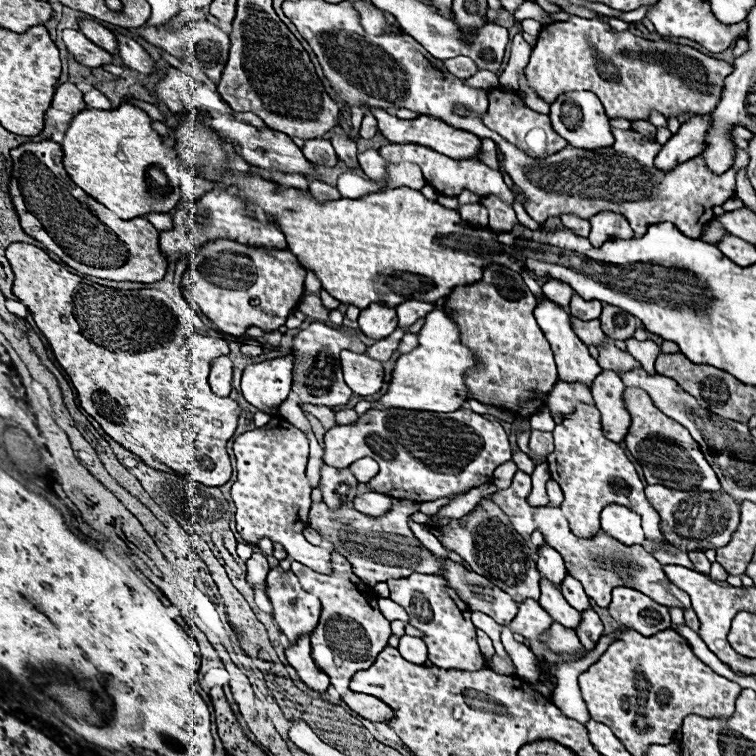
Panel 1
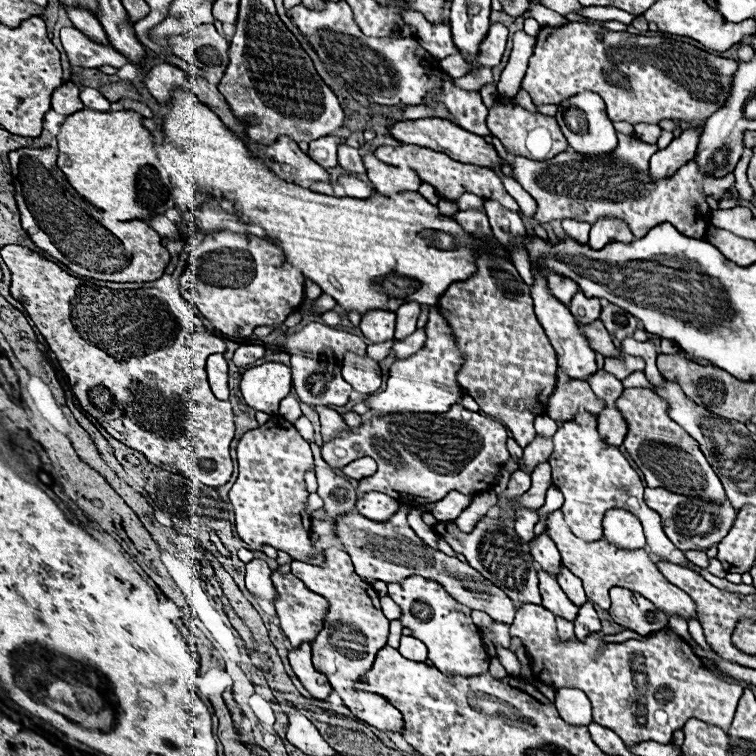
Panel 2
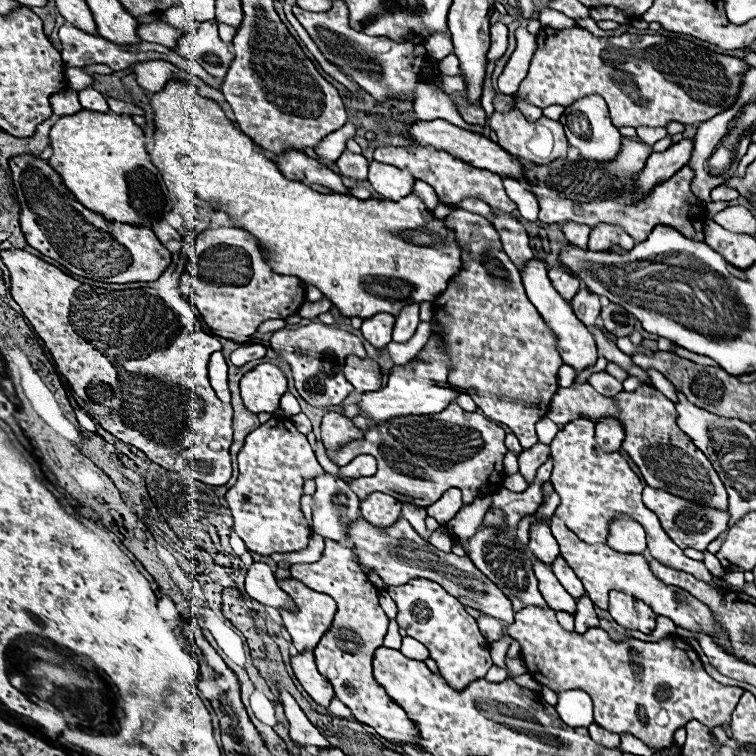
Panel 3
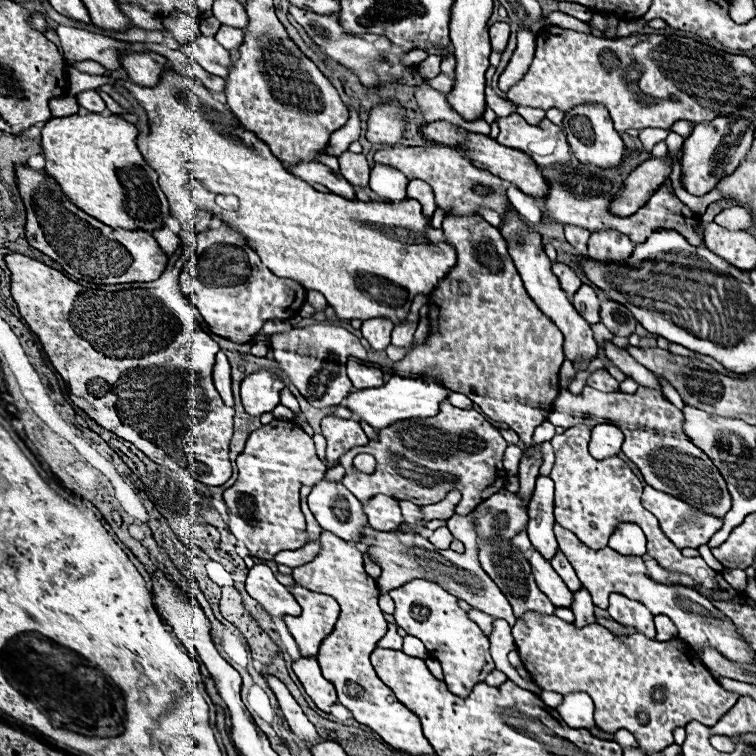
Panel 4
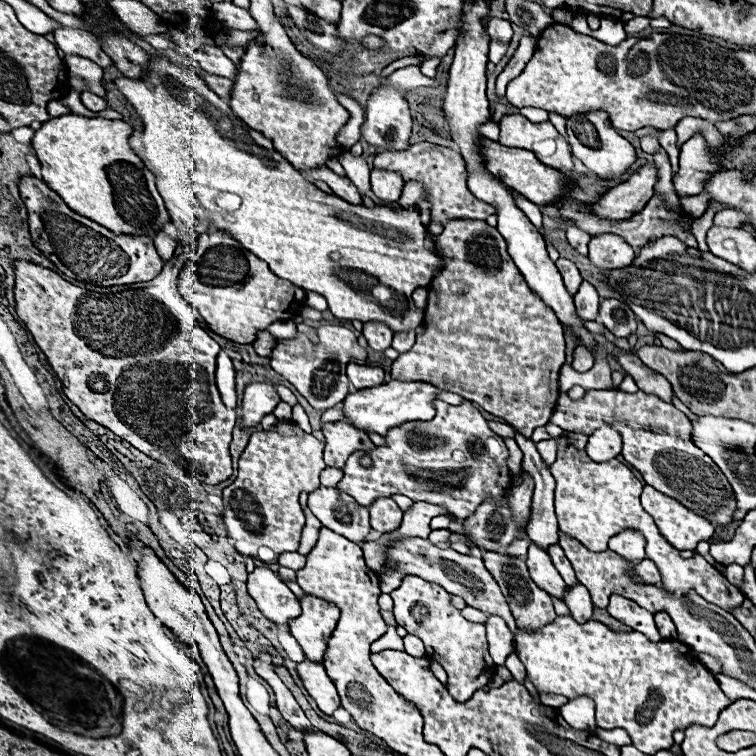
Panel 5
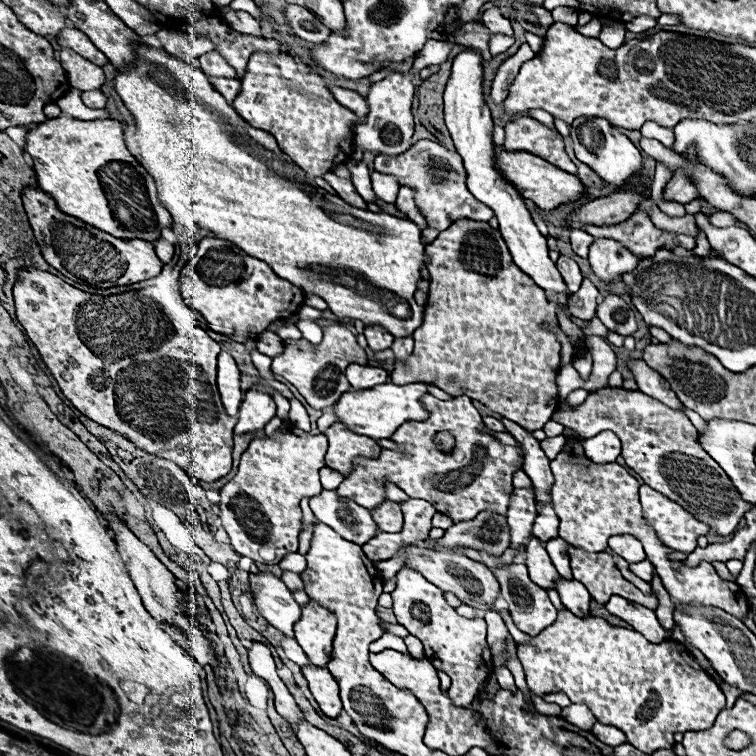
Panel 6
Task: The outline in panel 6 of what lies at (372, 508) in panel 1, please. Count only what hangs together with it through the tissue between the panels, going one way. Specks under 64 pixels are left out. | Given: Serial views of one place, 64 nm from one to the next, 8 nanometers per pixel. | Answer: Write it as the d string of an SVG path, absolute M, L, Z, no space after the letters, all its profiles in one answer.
M384 500L378 508L372 510L372 518L376 520L376 526L382 532L400 532L402 530L404 518L402 518L400 506L396 502Z

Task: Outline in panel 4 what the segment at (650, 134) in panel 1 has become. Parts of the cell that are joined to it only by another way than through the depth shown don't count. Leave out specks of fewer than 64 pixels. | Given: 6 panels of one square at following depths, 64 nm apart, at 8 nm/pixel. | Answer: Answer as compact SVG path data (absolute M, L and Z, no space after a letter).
M642 128L640 130L640 140L642 140L642 146L646 152L652 152L652 148L662 142L664 138L668 136L668 130L662 130L662 128L656 128L656 130L648 130L648 128Z

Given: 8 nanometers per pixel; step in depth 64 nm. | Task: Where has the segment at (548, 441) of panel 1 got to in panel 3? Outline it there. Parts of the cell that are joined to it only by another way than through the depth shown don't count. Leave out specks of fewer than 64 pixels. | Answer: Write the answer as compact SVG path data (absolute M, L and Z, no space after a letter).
M534 444L532 448L522 450L522 454L518 456L518 464L520 464L520 474L524 476L524 480L528 484L532 484L532 480L536 476L536 468L540 468L544 464L548 454L550 454L548 444Z

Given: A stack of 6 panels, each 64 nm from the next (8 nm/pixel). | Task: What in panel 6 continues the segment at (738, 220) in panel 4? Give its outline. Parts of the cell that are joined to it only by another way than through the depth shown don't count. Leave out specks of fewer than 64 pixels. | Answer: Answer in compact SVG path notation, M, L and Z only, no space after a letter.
M716 212L710 216L710 224L716 228L726 228L726 226L732 226L734 222L736 222L736 218L728 212Z

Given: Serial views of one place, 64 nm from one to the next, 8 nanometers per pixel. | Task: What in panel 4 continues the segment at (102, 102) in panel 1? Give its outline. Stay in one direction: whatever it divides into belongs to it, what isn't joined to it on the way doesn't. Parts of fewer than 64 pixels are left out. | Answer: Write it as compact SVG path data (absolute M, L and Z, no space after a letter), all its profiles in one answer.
M96 90L80 92L80 94L76 96L76 100L78 100L80 108L84 108L84 110L88 110L88 112L96 112L96 114L106 112L106 104L104 104L104 100L98 96Z

